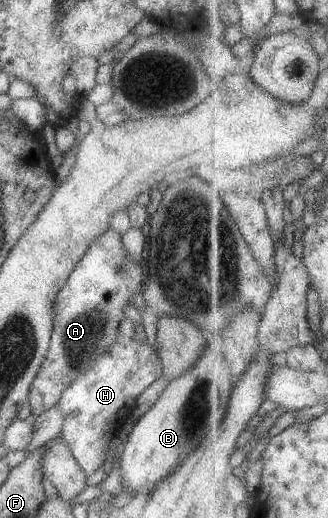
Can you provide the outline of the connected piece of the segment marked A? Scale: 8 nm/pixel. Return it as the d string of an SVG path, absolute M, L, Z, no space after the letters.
M109 228L95 238L56 295L49 349L28 393L31 417L56 405L63 390L117 342L118 324L126 318L124 308L130 304L131 296L141 292L146 279L138 260L122 246L120 236L119 232Z

